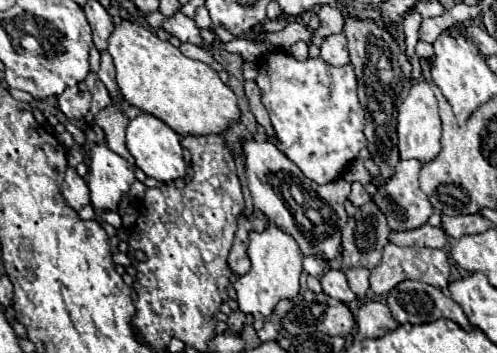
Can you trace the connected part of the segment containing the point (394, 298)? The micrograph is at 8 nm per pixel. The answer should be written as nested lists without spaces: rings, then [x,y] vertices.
[[[404,280],[388,294],[386,302],[400,324],[428,324],[444,318],[456,322],[464,330],[472,330],[462,308],[440,288],[430,284]]]

